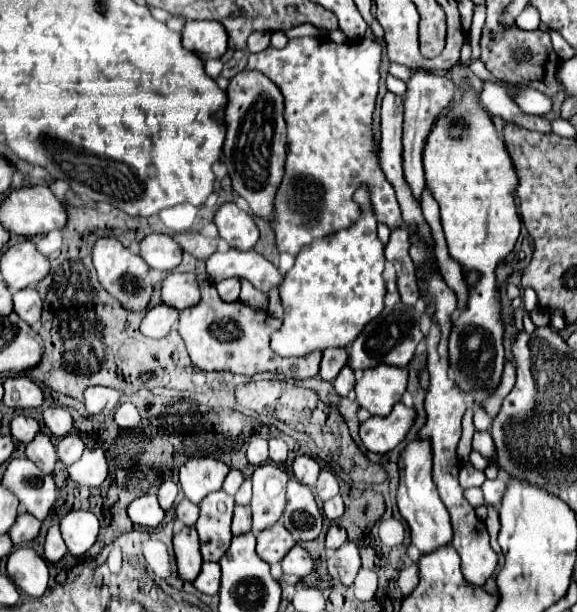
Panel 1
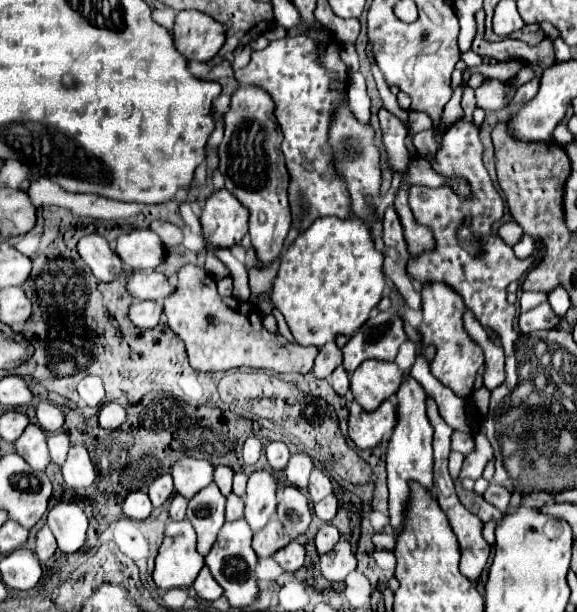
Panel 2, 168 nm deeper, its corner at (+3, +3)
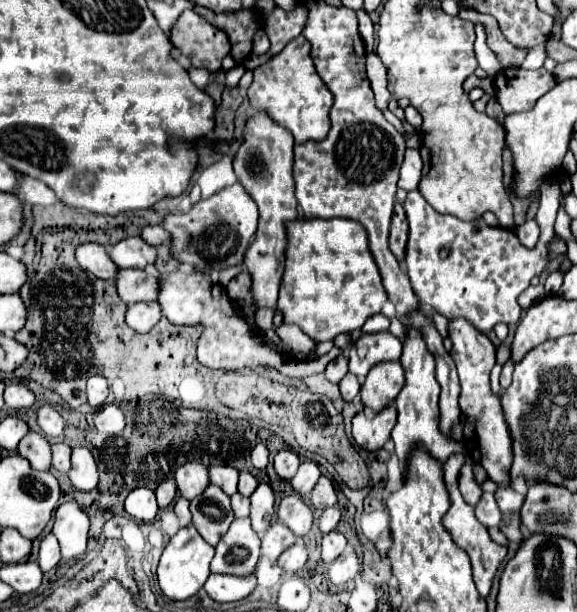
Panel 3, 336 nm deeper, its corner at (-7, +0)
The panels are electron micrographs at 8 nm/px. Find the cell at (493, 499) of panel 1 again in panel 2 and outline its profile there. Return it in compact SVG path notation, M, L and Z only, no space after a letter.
M489 484L489 488L485 490L483 498L485 498L489 504L493 504L495 508L499 508L499 510L503 512L503 510L507 508L511 496L509 496L509 490L505 490L505 488L497 486L497 484Z

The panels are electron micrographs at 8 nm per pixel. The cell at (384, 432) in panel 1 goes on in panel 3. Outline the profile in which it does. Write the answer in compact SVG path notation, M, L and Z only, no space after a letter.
M395 405L385 407L383 411L375 413L373 417L367 417L363 411L353 417L353 439L355 443L365 451L379 451L391 435L391 429L395 427L397 409Z

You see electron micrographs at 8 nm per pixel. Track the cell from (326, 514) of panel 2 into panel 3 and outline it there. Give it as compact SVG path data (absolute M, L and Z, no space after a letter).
M327 507L327 509L323 511L321 519L319 519L319 529L321 529L323 533L329 533L329 531L333 531L333 529L337 527L339 519L341 519L339 507Z

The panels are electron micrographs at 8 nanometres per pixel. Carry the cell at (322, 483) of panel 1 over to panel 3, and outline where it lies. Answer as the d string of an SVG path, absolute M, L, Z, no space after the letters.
M321 475L313 493L311 493L311 503L317 507L317 509L325 509L325 507L331 507L331 505L337 505L337 493L335 493L335 487L333 487L333 481L327 477L327 475Z

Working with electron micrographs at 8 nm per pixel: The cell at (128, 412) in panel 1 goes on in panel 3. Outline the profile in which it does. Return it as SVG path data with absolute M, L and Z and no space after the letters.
M103 405L95 415L95 425L101 433L119 435L125 429L125 415L117 405Z

